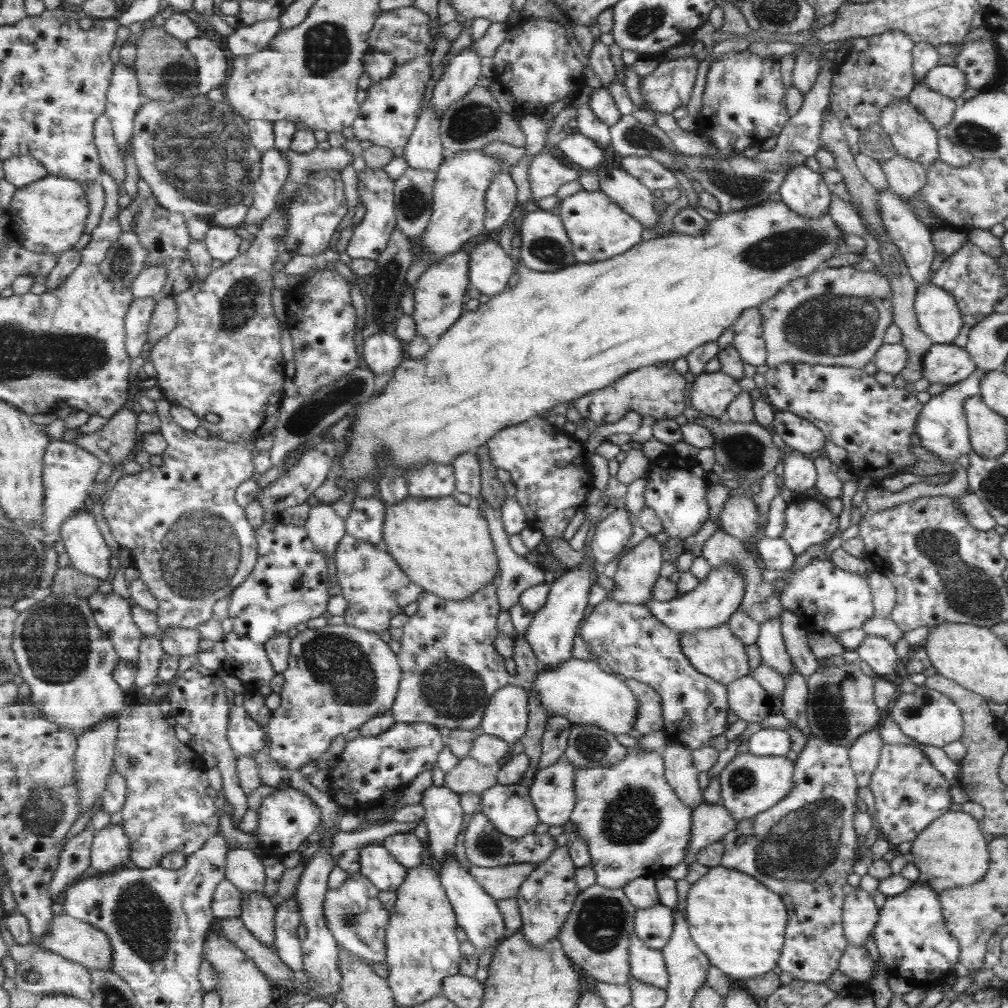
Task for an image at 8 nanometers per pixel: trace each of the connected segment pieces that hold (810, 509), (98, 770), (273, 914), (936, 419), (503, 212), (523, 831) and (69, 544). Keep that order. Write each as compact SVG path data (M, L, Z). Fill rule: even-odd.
M797 494L786 505L786 526L780 537L798 556L808 547L829 540L838 528L838 517L816 497Z
M120 713L110 720L102 722L102 724L98 724L92 732L86 732L79 737L77 768L78 784L81 785L82 790L81 815L79 818L86 816L98 804L103 804L103 796L106 788L109 787L110 776L116 771L118 729L121 726L118 717L120 717Z
M248 894L244 896L242 920L259 940L277 950L277 912L267 895Z
M976 369L965 380L948 385L944 392L932 396L926 404L923 404L922 411L918 415L915 436L921 437L921 446L938 458L938 464L948 465L957 462L961 456L966 456L972 451L963 403L970 396L979 395L979 384L986 373L981 369Z
M510 170L494 179L487 195L487 228L496 235L502 230L518 206L518 184Z
M498 783L482 794L482 810L502 833L525 838L536 833L540 824L539 809L531 796L531 787Z
M82 510L62 526L62 540L76 570L98 576L102 582L112 580L112 550L90 510Z

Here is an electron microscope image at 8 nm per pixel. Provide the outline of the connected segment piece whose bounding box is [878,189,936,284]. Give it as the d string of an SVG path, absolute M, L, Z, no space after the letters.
M890 189L878 190L880 195L880 213L882 213L882 223L890 235L890 239L898 245L902 260L908 267L910 276L919 284L929 282L932 274L932 262L934 262L934 243L932 243L932 230L926 227L917 216L914 215L913 209L904 204L904 200L894 194Z

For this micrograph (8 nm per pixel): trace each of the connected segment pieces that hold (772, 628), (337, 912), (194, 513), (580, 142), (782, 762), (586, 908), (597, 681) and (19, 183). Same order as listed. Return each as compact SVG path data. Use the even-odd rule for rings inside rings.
M781 618L768 620L766 624L759 626L759 637L756 642L758 645L762 662L774 668L784 676L784 681L788 680L796 672L791 656L781 632Z
M358 872L337 890L329 890L326 895L326 920L330 930L337 937L340 947L349 950L361 960L383 963L389 960L388 930L392 922L392 912L381 899L381 889L362 872Z
M166 403L160 404L158 415L161 415L162 420L164 420L161 433L169 442L169 447L162 455L164 465L162 467L152 467L149 472L144 472L141 475L124 475L114 489L108 493L108 498L104 503L104 516L107 519L115 540L121 547L129 548L134 554L133 563L141 572L141 579L148 584L150 590L152 590L152 594L158 598L160 606L158 614L161 630L172 631L176 628L198 629L201 624L214 619L217 602L226 597L234 596L234 592L250 578L250 575L253 574L258 566L260 552L257 529L253 525L253 521L248 520L244 507L237 501L238 489L246 481L251 480L256 472L258 473L257 465L255 464L256 457L252 454L256 446L254 442L250 442L250 444L230 444L224 438L214 440L211 437L203 438L202 436L198 436L195 431L182 428L182 425L178 424L178 421L174 418Z
M569 134L565 140L558 140L558 148L578 164L582 171L593 171L600 168L606 160L606 150L600 148L598 143L587 138L584 134Z
M741 753L726 765L720 772L721 800L720 805L729 809L733 820L741 823L756 818L762 812L773 808L786 797L794 786L794 761L781 756L754 756L754 753Z
M599 883L581 892L562 932L565 950L578 968L602 982L626 986L633 976L632 934L637 930L638 910L622 888L604 887Z
M580 658L569 659L566 664L562 664L560 668L550 668L550 670L542 670L536 682L536 689L542 695L542 703L548 709L550 714L568 717L573 723L584 723L596 725L614 734L632 734L636 730L638 718L640 718L640 707L642 701L638 694L634 693L634 689L624 680L620 680L613 673L602 670L598 663L587 661Z
M20 155L5 160L5 169L6 180L17 188L25 187L51 174L49 168L42 164L42 160L30 155Z

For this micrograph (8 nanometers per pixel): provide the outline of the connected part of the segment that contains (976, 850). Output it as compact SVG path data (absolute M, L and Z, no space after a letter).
M949 811L919 833L912 842L909 854L911 862L920 871L917 882L940 894L946 890L968 887L983 880L990 867L987 847L985 831L980 822L962 811Z

